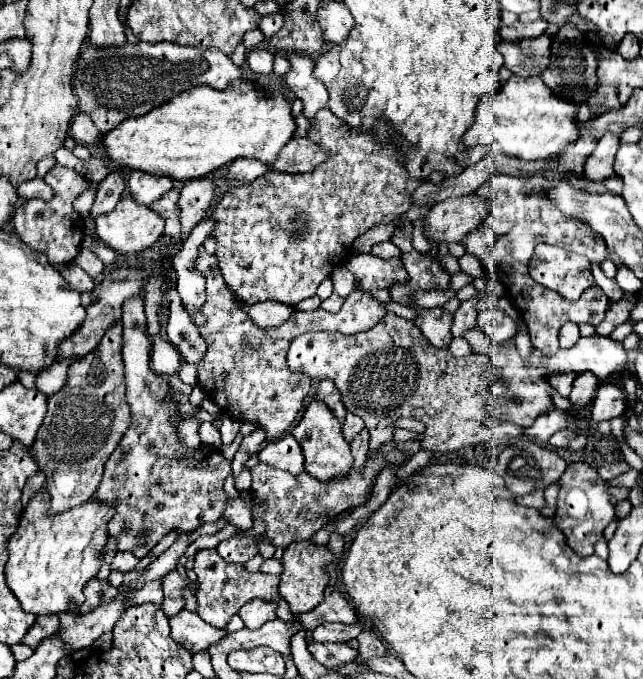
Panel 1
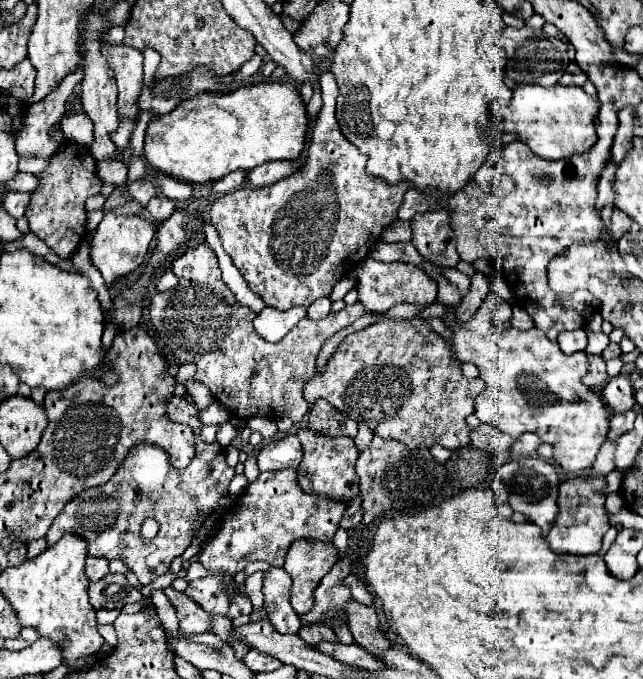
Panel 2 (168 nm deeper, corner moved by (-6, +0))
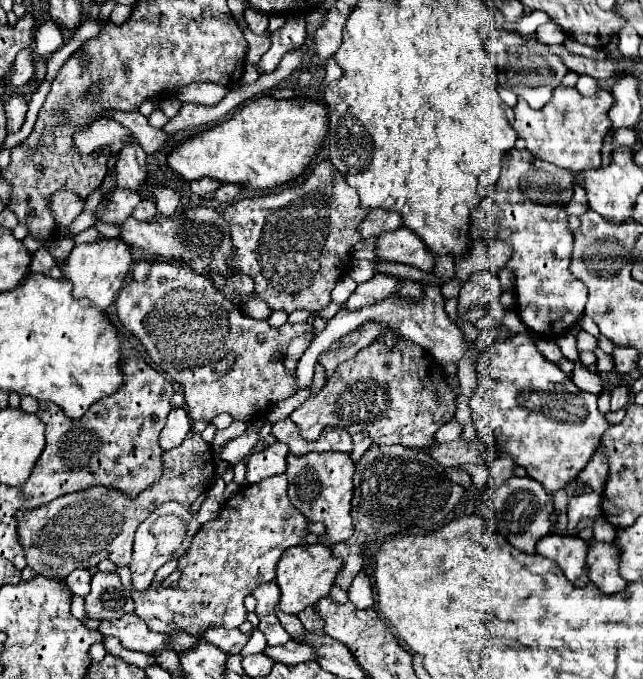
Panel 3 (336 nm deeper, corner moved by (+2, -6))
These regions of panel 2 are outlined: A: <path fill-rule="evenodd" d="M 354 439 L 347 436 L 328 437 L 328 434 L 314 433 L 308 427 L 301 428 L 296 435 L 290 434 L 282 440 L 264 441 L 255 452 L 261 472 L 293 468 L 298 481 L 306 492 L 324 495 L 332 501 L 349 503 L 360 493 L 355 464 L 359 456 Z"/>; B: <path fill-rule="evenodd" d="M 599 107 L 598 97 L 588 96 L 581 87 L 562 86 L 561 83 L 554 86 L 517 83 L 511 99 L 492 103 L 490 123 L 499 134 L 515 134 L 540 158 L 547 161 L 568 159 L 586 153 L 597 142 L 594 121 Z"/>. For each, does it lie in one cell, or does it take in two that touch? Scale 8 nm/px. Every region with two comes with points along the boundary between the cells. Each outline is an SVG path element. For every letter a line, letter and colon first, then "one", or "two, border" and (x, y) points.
A: two, border (295, 435), (298, 437), (302, 449), (302, 455), (296, 470)
B: one

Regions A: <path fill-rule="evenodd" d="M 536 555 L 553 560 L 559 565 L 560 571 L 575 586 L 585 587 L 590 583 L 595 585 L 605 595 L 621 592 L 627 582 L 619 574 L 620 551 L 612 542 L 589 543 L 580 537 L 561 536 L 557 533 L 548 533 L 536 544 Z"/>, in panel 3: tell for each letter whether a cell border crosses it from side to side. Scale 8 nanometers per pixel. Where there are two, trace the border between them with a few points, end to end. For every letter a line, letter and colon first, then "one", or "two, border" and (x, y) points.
A: two, border (590, 544), (585, 559), (585, 571), (589, 582)

